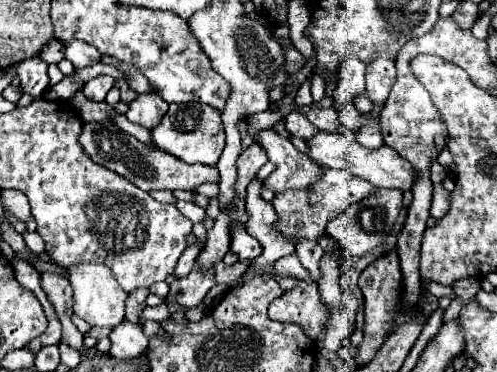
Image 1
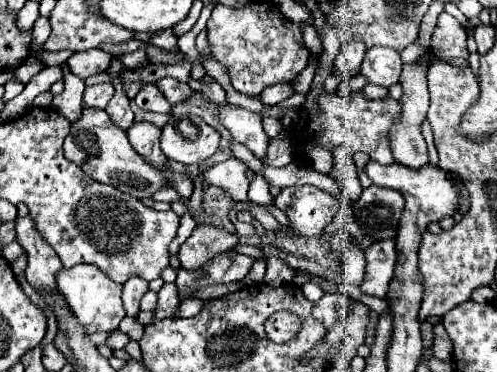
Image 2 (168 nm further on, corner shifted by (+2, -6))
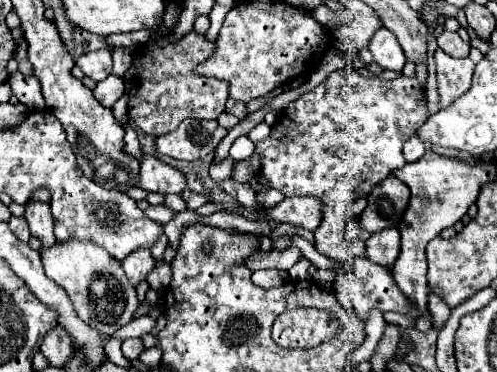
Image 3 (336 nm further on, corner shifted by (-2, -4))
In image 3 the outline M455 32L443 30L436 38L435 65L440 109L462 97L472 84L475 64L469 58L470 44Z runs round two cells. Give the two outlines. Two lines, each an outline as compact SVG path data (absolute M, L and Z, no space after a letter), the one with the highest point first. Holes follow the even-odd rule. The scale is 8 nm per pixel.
M443 30L436 38L438 47L445 51L447 55L453 58L466 58L469 57L470 44L462 40L460 35L455 32Z
M437 48L434 56L440 95L439 106L443 109L469 90L476 65L469 57L450 57L441 48Z

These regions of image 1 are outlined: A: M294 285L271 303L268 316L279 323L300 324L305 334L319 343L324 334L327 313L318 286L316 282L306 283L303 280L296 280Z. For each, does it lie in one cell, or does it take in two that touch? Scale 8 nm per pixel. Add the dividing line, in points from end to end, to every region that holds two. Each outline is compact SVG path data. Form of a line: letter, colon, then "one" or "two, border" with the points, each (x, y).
A: one

